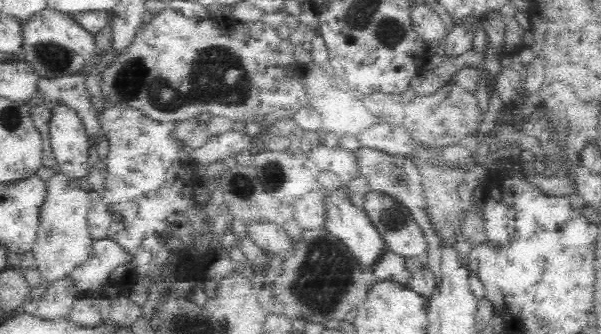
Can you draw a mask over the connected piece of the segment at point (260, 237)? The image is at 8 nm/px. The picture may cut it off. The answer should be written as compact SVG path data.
M267 221L267 223L251 223L247 230L254 243L269 255L281 255L281 258L286 258L294 251L295 240L285 232L285 226Z

